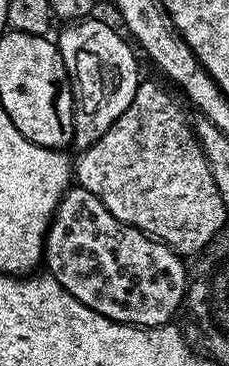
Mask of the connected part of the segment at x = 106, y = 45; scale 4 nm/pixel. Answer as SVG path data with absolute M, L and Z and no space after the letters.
M88 16L64 25L59 38L57 37L59 54L73 83L75 96L73 142L76 147L79 145L80 151L88 150L93 143L101 140L101 136L105 136L105 132L109 132L109 128L113 128L121 112L125 112L125 108L133 104L133 96L141 81L139 62L135 59L136 51L132 43L118 29L115 31L109 23L95 17Z

